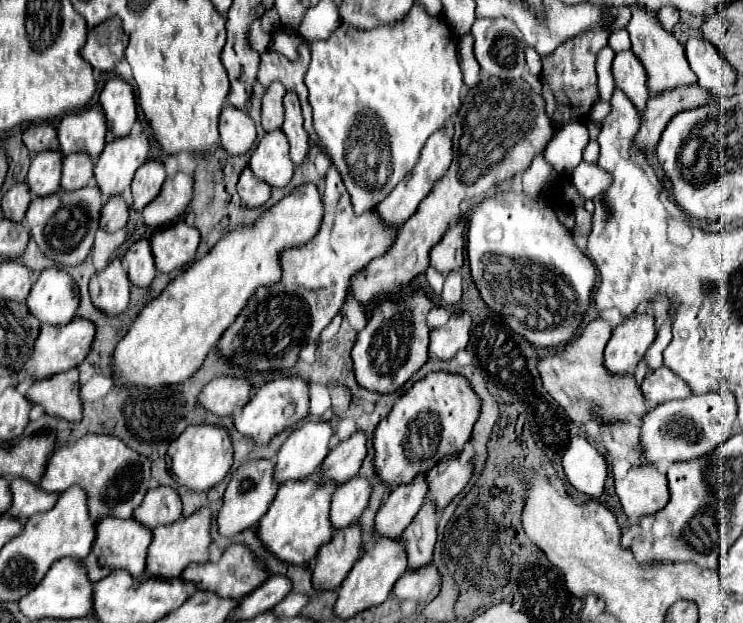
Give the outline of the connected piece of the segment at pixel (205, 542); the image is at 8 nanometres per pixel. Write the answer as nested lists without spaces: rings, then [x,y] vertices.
[[[205,507],[205,509],[197,509],[189,517],[181,517],[179,521],[171,523],[171,527],[155,527],[153,543],[147,559],[147,571],[155,577],[171,579],[171,577],[179,577],[189,563],[205,563],[209,559],[209,547],[213,543],[211,525],[213,525],[213,515],[211,509]]]

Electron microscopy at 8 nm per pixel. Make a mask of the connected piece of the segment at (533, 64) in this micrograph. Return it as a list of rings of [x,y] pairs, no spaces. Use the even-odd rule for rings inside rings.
[[[527,47],[525,55],[527,55],[527,67],[529,67],[529,71],[531,71],[533,75],[541,75],[541,71],[543,71],[543,65],[541,65],[541,55],[539,55],[533,47]]]

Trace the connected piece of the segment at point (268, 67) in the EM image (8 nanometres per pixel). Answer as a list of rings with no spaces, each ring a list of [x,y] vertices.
[[[303,43],[299,47],[299,59],[297,61],[289,61],[283,55],[265,51],[261,55],[261,65],[259,65],[259,83],[263,87],[269,87],[269,83],[273,81],[281,81],[285,85],[287,91],[295,91],[299,95],[301,107],[303,107],[303,117],[305,117],[305,129],[311,135],[311,139],[317,143],[317,135],[313,131],[313,123],[311,123],[311,105],[309,105],[309,91],[303,83],[303,77],[307,73],[309,67],[309,49],[307,43]]]

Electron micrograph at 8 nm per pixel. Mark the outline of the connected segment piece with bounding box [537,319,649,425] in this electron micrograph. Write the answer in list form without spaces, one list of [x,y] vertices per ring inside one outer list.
[[[595,319],[561,353],[545,357],[537,365],[545,391],[565,409],[569,419],[577,425],[585,425],[587,421],[593,419],[599,423],[607,423],[607,419],[627,419],[627,417],[641,421],[641,417],[647,415],[649,411],[643,399],[643,391],[639,389],[633,373],[611,375],[607,367],[603,367],[603,351],[609,337],[611,337],[611,325],[603,319]]]

